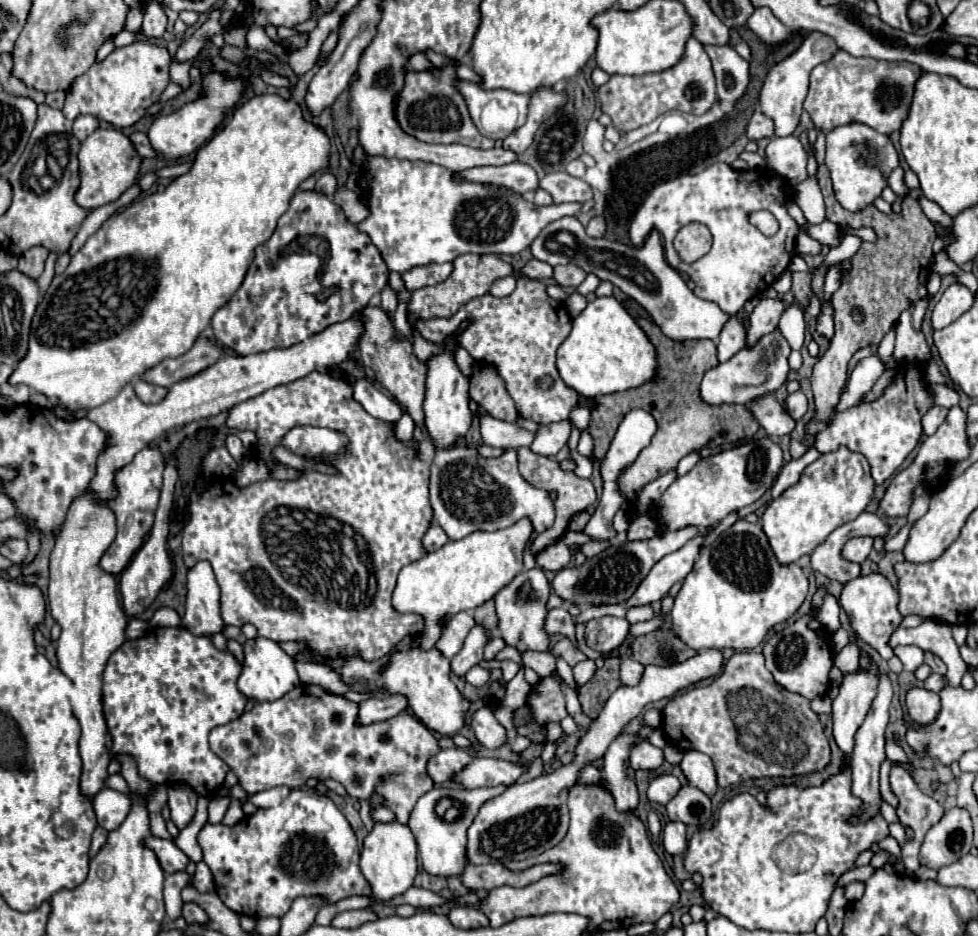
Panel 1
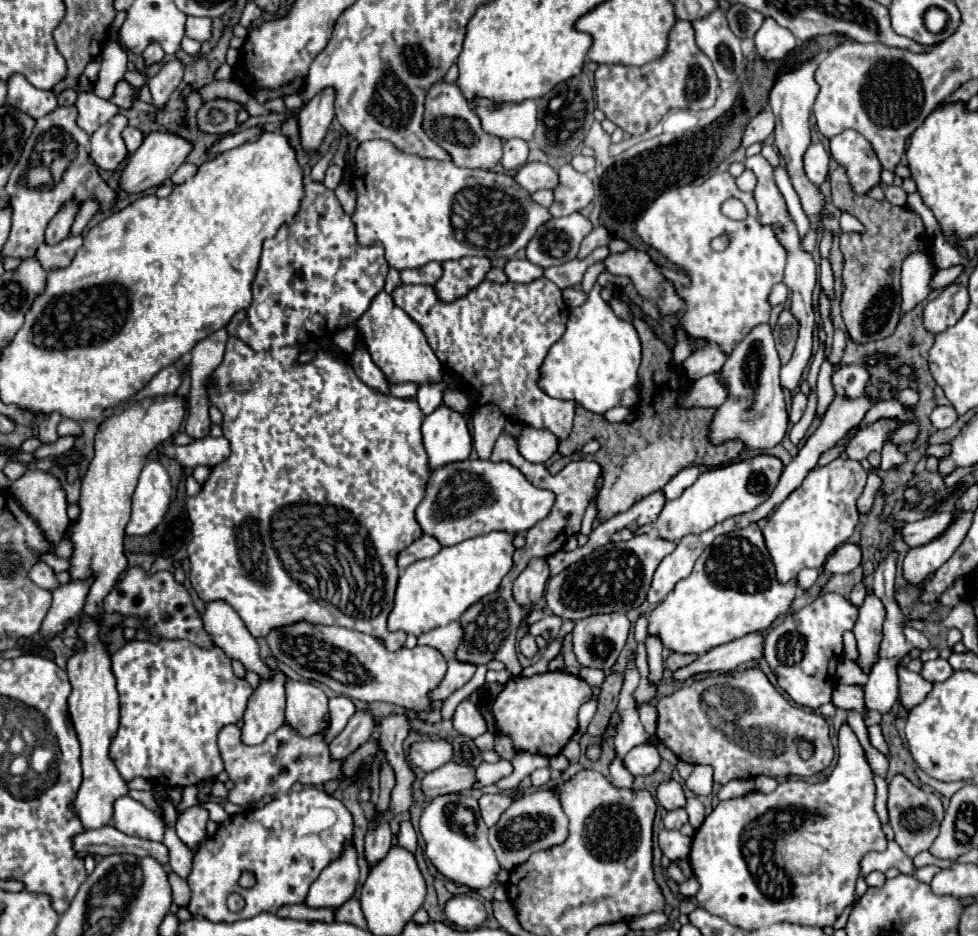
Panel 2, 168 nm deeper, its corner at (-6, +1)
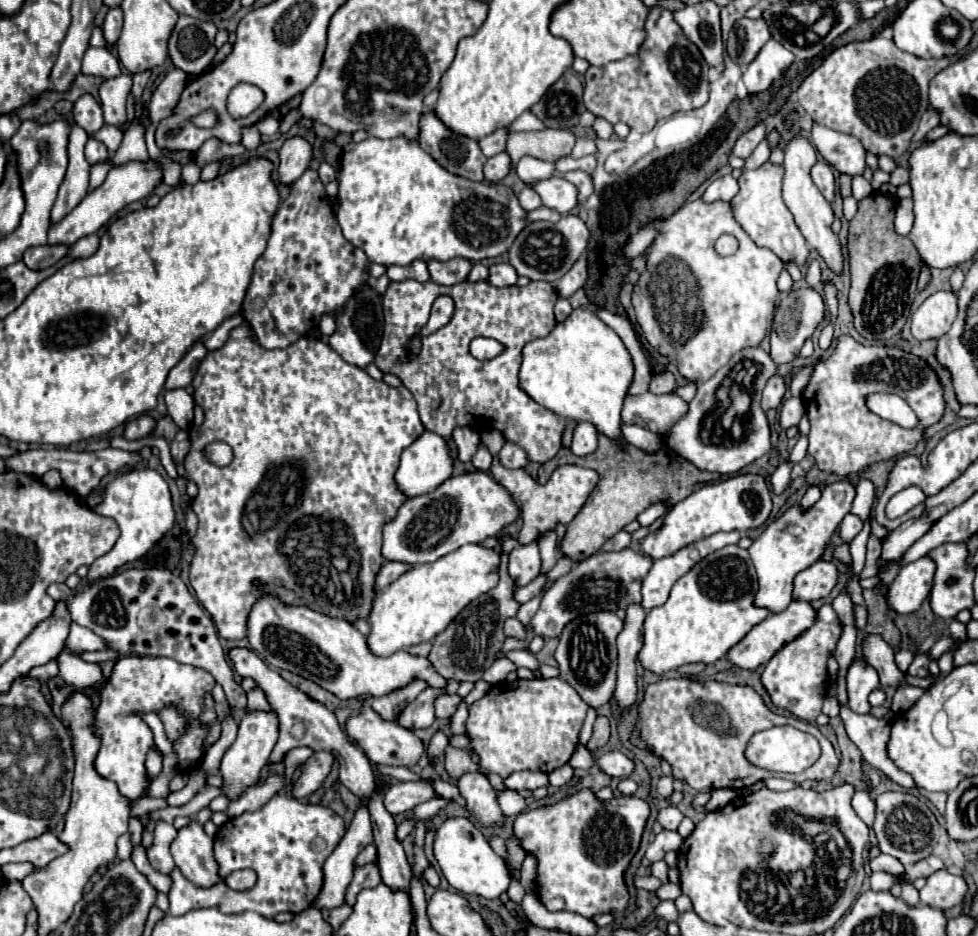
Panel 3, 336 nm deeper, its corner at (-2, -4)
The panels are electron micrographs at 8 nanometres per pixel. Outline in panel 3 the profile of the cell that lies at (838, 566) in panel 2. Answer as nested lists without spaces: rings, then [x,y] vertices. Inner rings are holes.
[[[816,561],[808,569],[794,577],[792,597],[798,601],[816,601],[830,595],[838,579],[836,565],[832,561]]]

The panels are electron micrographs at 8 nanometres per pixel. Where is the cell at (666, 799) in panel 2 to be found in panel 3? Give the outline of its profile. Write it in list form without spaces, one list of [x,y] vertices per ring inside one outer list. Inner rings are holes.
[[[668,805],[666,809],[662,809],[658,813],[658,823],[662,825],[662,829],[668,829],[668,831],[676,831],[682,819],[684,819],[684,815],[672,805]]]

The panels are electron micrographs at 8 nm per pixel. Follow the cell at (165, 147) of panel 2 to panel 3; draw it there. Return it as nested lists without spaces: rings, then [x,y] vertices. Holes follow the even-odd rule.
[[[130,161],[130,163],[122,165],[122,167],[112,167],[110,173],[108,173],[108,177],[106,177],[106,181],[98,189],[90,191],[62,221],[54,223],[48,229],[48,241],[46,241],[46,245],[64,245],[64,247],[70,247],[80,237],[96,233],[100,227],[104,227],[110,221],[112,215],[116,215],[128,203],[140,201],[140,199],[148,197],[154,191],[154,187],[158,185],[160,179],[162,179],[162,171],[156,167],[154,161],[148,161],[148,163]]]

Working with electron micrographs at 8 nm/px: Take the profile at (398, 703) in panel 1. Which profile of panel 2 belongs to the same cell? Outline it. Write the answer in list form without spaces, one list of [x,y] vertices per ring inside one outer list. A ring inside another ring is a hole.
[[[356,710],[346,728],[330,742],[330,754],[334,760],[348,758],[360,744],[364,744],[376,728],[376,716],[368,710]]]

